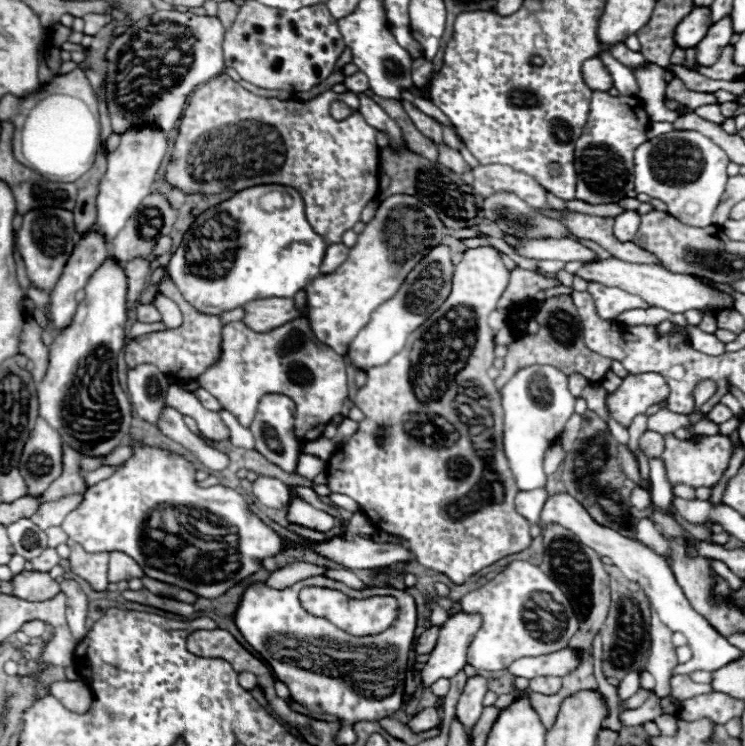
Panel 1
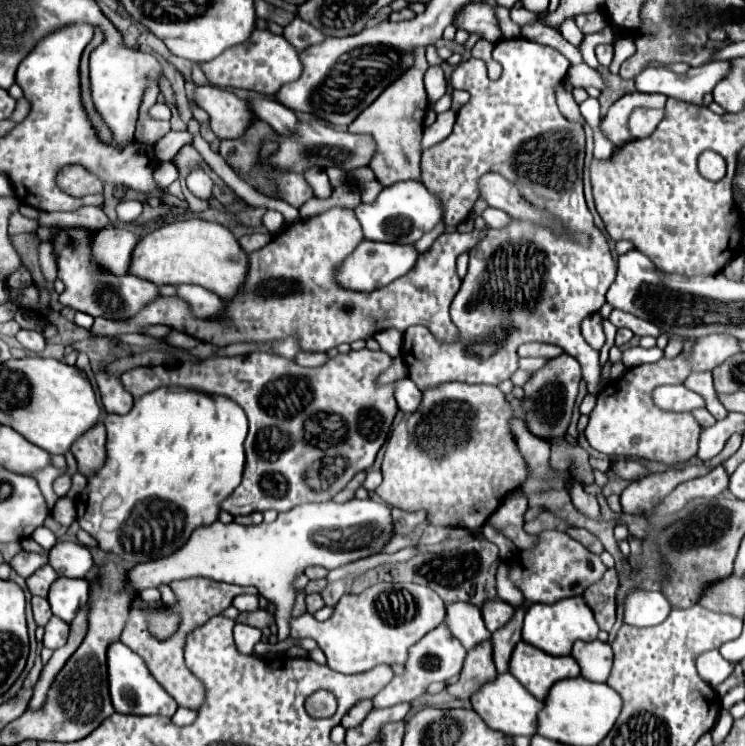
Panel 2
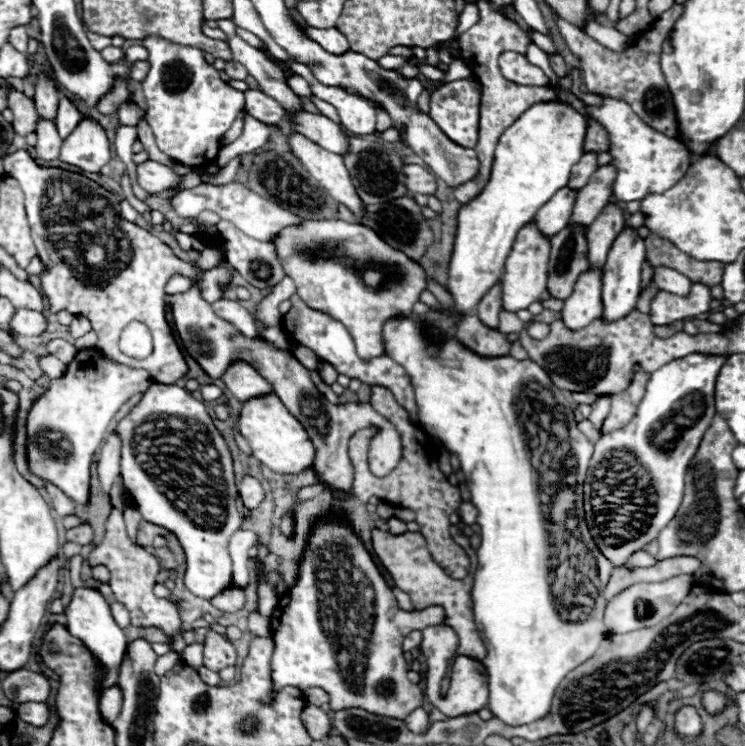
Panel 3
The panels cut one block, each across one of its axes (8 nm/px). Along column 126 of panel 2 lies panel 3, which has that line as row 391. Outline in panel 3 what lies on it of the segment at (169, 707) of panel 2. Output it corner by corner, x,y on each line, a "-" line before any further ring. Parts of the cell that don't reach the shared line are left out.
694,352
658,368
648,382
646,396
632,422
618,432
602,434
598,440
584,486
586,506
596,510
594,506
598,504
598,512
586,512
586,516
590,534
598,530
602,538
596,538
596,542
614,566
622,566
632,552
656,540
660,530
678,512
686,468
716,416
714,384
726,358
728,356

